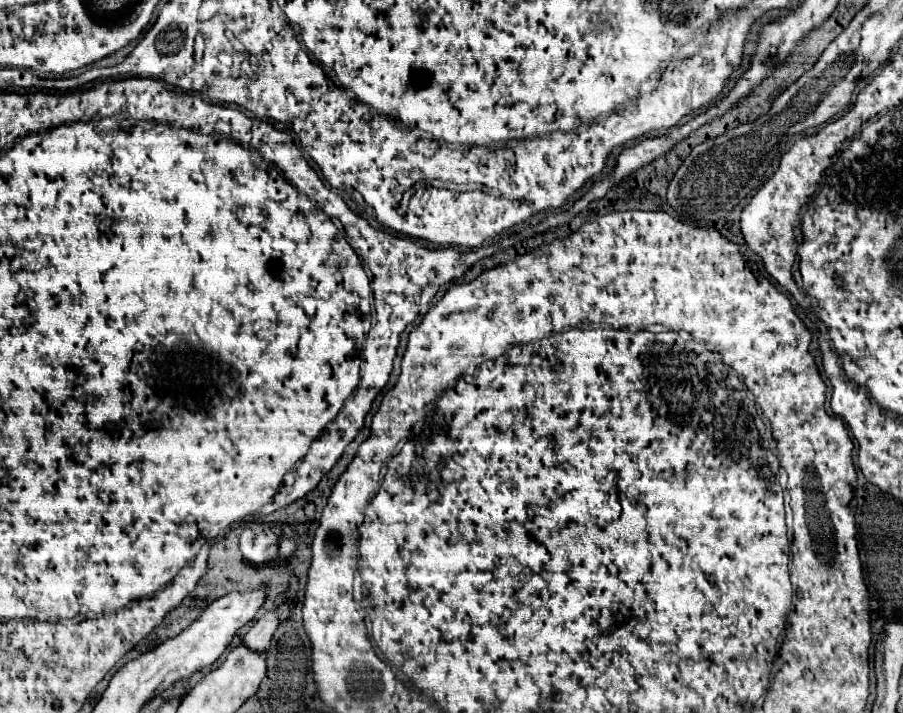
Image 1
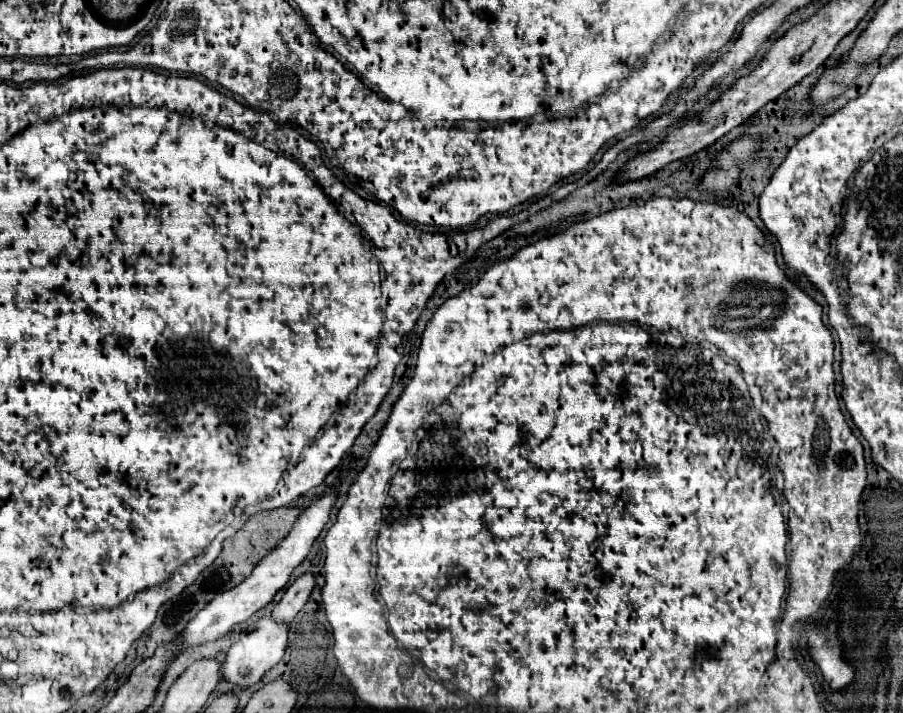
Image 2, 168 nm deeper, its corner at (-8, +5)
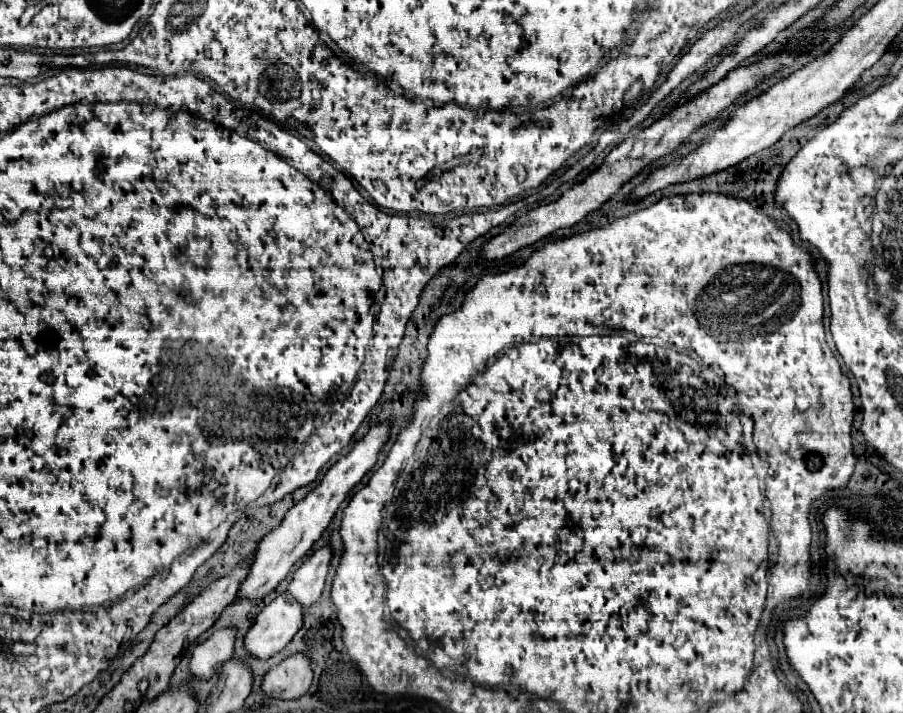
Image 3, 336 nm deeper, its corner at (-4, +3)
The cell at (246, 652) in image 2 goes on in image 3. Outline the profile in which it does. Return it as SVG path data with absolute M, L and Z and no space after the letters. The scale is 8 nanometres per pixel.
M287 592L269 602L255 618L243 638L243 648L251 658L267 660L281 652L301 628L301 608Z

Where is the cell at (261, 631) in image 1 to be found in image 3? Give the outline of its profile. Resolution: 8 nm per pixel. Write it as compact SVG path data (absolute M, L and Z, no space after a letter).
M319 548L295 570L287 592L301 604L303 610L307 610L321 596L331 556L331 548Z

